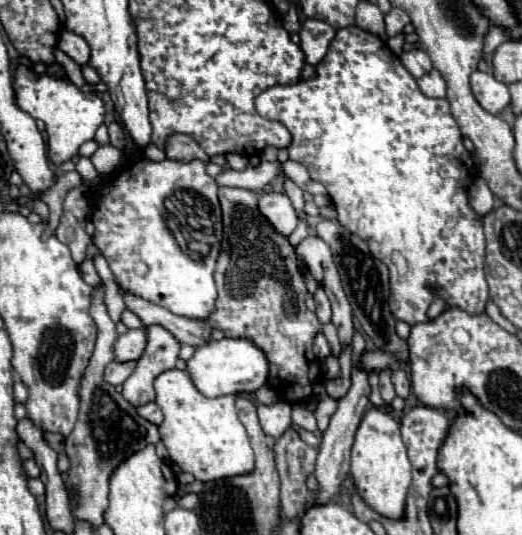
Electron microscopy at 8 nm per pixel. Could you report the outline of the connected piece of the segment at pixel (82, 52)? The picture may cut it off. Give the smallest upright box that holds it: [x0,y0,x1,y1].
[58,30,90,64]

